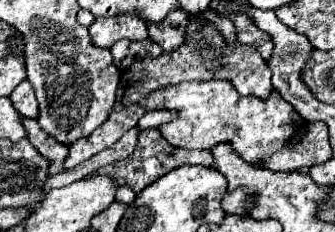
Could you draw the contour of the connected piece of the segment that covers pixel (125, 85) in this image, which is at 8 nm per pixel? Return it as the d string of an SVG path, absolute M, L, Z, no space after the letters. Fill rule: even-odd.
M191 17L185 27L185 43L173 51L163 51L159 57L143 57L141 61L135 61L129 69L121 73L119 91L115 97L115 105L107 117L107 121L97 127L89 137L83 137L81 141L69 145L69 157L65 161L65 167L77 167L81 161L93 157L105 147L111 147L127 129L135 127L137 121L147 113L147 109L141 109L141 97L147 97L149 93L157 89L165 89L169 85L179 85L185 81L209 81L209 79L227 79L235 85L239 95L257 95L265 99L273 89L271 85L271 69L261 59L261 55L251 47L243 43L229 43L221 31L203 17Z

